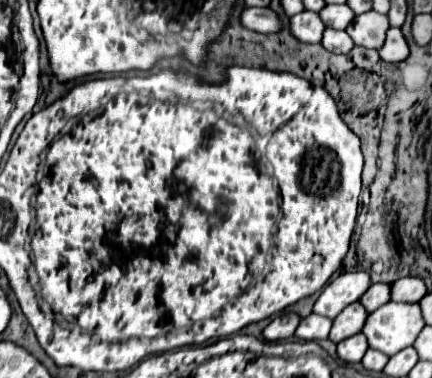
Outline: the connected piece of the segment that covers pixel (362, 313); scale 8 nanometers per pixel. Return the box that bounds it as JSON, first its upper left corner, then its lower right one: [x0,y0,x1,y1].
[328,304,368,342]

